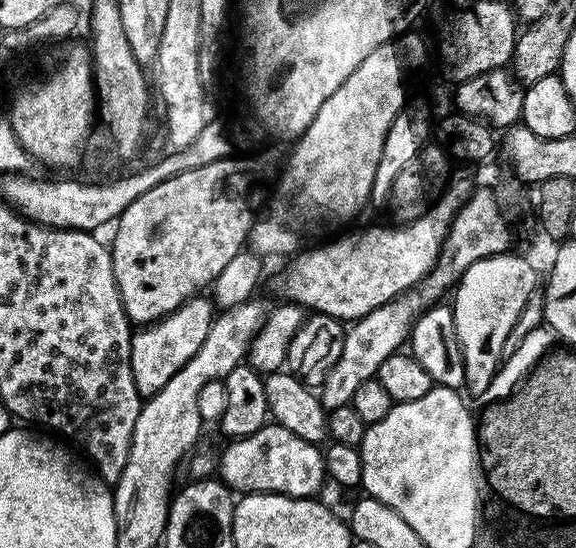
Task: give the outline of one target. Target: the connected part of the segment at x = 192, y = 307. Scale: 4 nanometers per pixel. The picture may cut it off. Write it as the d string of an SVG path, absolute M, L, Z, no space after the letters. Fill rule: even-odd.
M195 296L189 298L184 305L176 308L167 318L152 322L135 329L130 335L130 367L132 380L143 400L151 398L192 356L196 356L200 344L204 344L204 336L208 336L208 328L214 323L216 307L209 297Z

